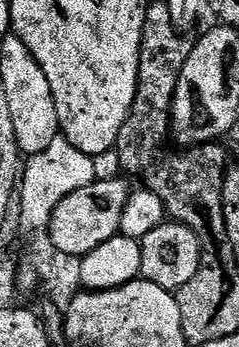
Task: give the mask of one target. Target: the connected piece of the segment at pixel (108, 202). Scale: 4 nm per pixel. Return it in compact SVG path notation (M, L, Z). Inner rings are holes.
M121 179L101 182L95 181L63 197L63 201L55 205L55 213L51 213L51 221L47 228L54 252L84 257L91 253L91 249L97 249L99 245L103 245L103 241L111 241L120 232L123 209L129 200L131 187Z

